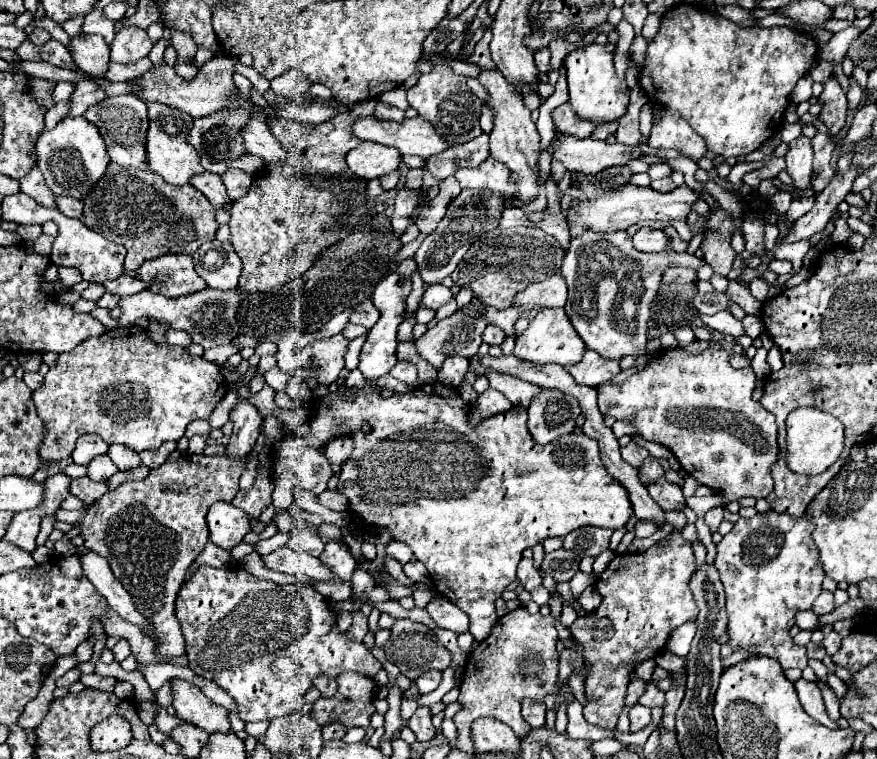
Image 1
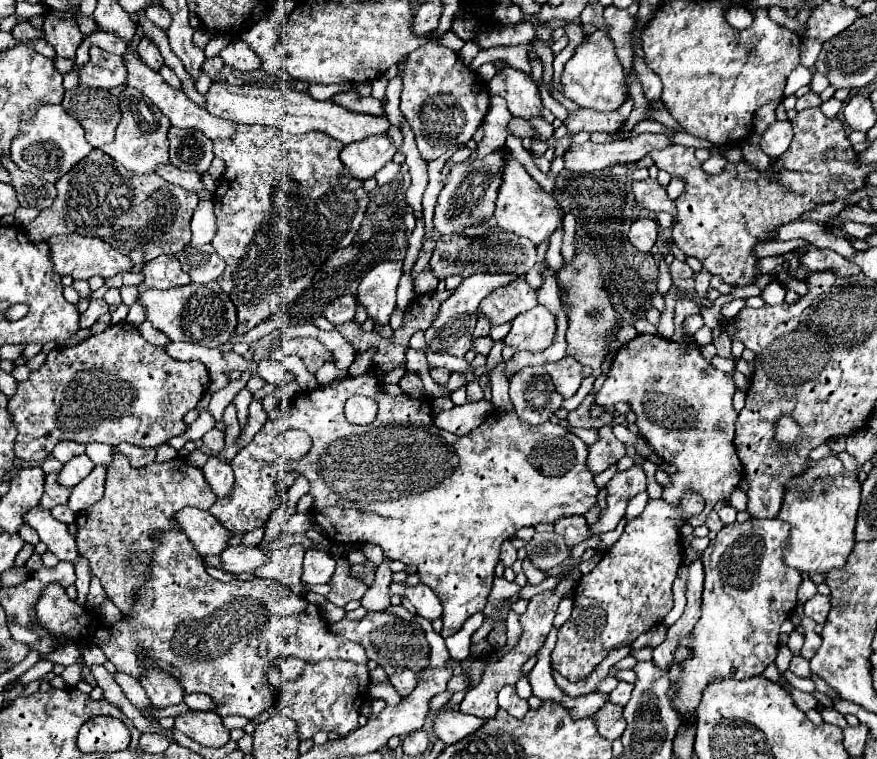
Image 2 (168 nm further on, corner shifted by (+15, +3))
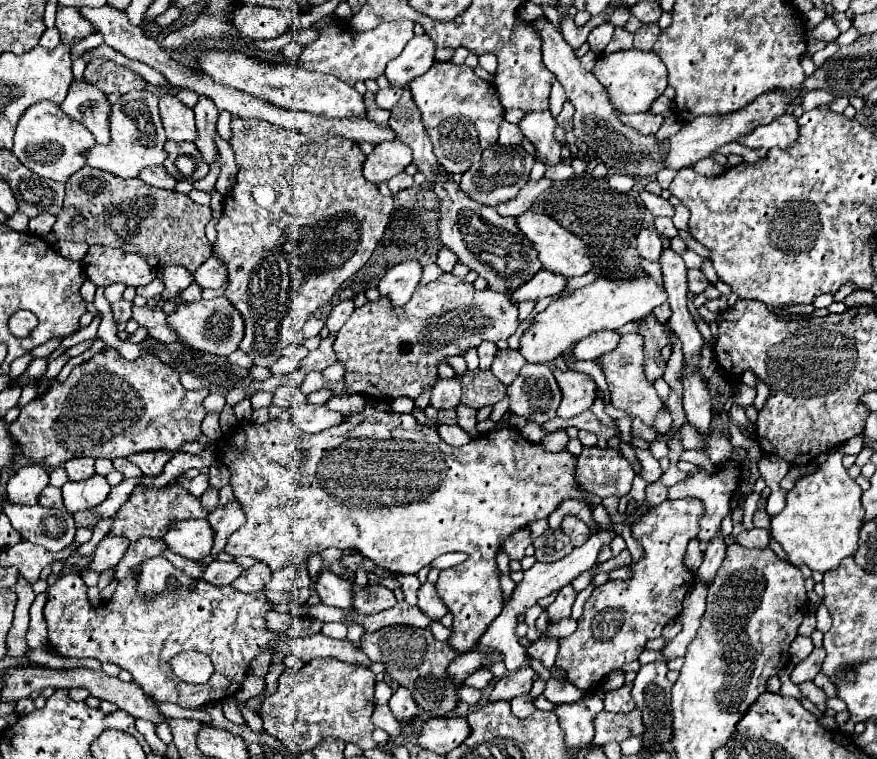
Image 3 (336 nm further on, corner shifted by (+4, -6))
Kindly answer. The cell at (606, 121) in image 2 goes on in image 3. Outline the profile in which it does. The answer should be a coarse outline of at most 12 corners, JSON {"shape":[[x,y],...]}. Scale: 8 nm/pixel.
{"shape":[[650,113],[620,115],[642,135],[656,133],[664,117]]}

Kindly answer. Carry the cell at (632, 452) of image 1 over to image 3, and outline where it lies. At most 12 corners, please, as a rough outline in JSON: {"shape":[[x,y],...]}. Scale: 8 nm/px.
{"shape":[[584,447],[576,481],[590,493],[622,497],[634,471],[616,449]]}

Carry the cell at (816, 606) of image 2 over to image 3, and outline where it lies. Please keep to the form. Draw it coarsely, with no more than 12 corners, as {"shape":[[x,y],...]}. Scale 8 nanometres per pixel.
{"shape":[[824,605],[816,611],[818,629],[826,633],[832,617]]}

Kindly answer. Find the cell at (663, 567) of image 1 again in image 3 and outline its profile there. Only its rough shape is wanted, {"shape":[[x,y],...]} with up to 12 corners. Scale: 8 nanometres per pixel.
{"shape":[[666,499],[632,527],[646,555],[560,639],[556,667],[592,691],[680,615],[704,505]]}

